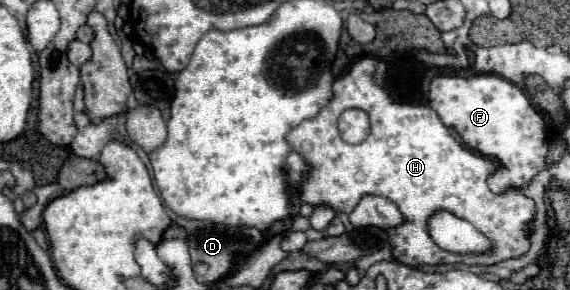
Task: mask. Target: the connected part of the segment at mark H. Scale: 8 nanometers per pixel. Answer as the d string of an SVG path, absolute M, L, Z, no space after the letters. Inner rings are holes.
M359 58L345 76L335 80L335 96L319 116L301 122L287 134L293 150L311 164L311 174L301 184L301 200L311 206L329 204L337 212L351 212L355 202L365 194L385 196L405 218L401 226L388 229L387 233L393 258L407 266L457 262L491 266L525 256L531 246L529 236L537 214L535 202L517 188L493 194L487 186L487 178L497 172L497 160L481 156L459 142L433 108L395 102L383 88L373 84L373 70L373 58ZM347 108L361 108L371 118L371 134L361 144L341 142L337 118ZM437 210L449 210L455 216L469 220L477 230L491 238L493 250L485 256L463 256L441 250L427 232L427 218Z

